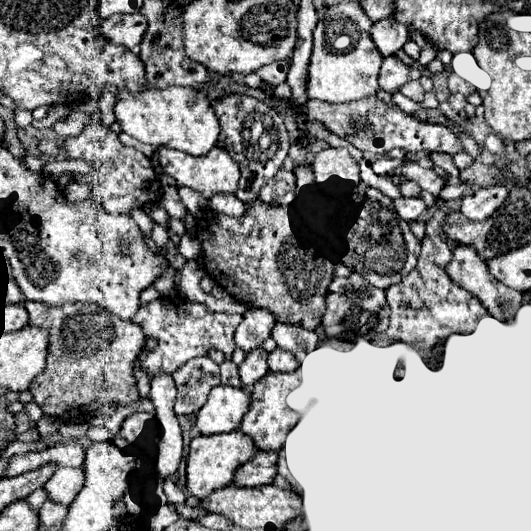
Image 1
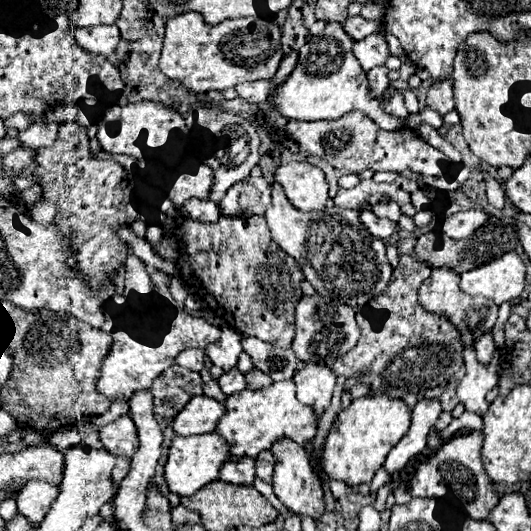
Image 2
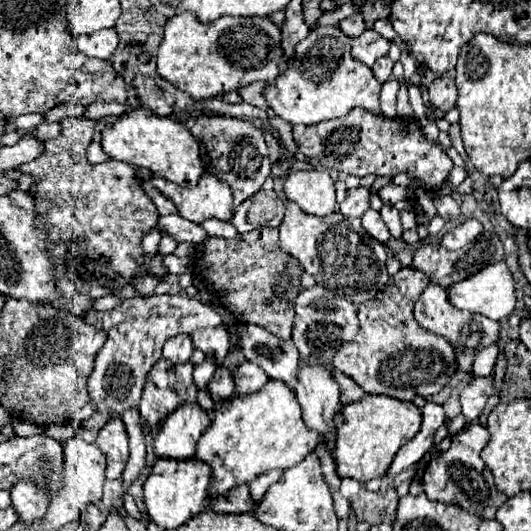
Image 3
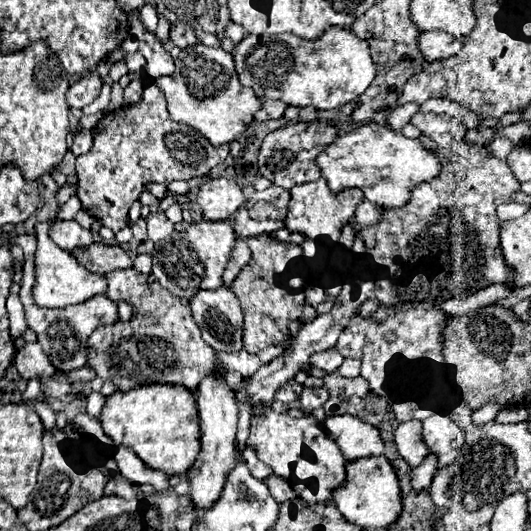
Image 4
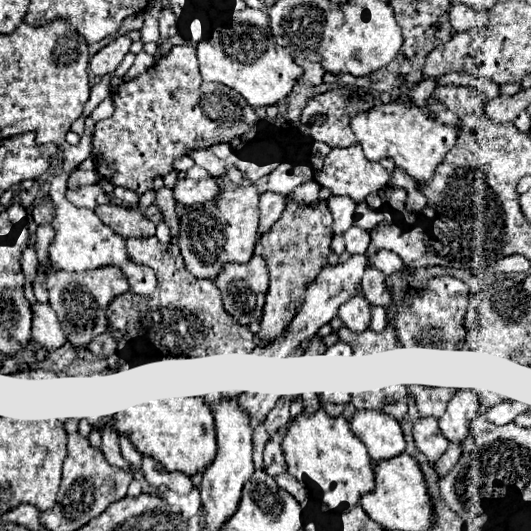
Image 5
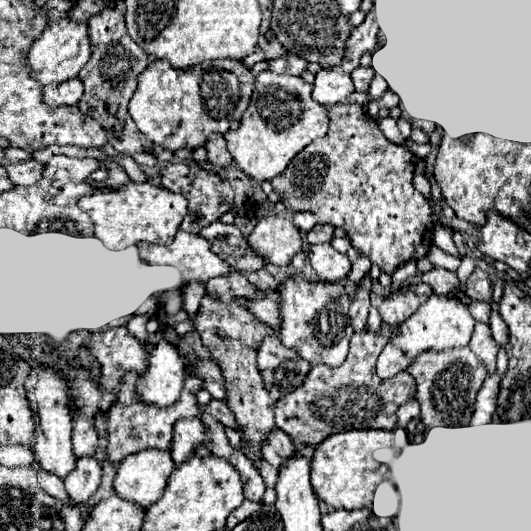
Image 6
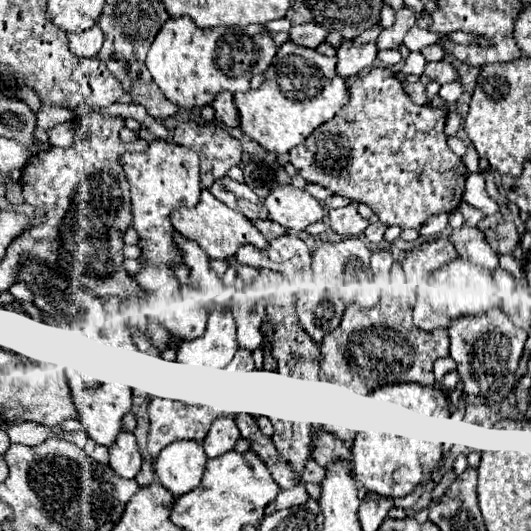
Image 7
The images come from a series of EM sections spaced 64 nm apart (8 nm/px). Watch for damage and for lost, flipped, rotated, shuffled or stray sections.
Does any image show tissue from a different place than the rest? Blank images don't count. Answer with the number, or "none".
none

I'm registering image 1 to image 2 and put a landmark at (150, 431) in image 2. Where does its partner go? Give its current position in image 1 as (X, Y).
(170, 429)

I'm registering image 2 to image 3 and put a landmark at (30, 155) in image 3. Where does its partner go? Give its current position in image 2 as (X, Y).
(28, 165)

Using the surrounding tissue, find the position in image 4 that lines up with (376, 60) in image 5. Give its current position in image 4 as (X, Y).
(346, 96)

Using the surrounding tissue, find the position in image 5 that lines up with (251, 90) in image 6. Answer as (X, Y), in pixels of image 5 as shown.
(271, 28)

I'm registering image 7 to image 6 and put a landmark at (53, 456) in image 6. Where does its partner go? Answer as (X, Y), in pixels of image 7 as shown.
(100, 433)

